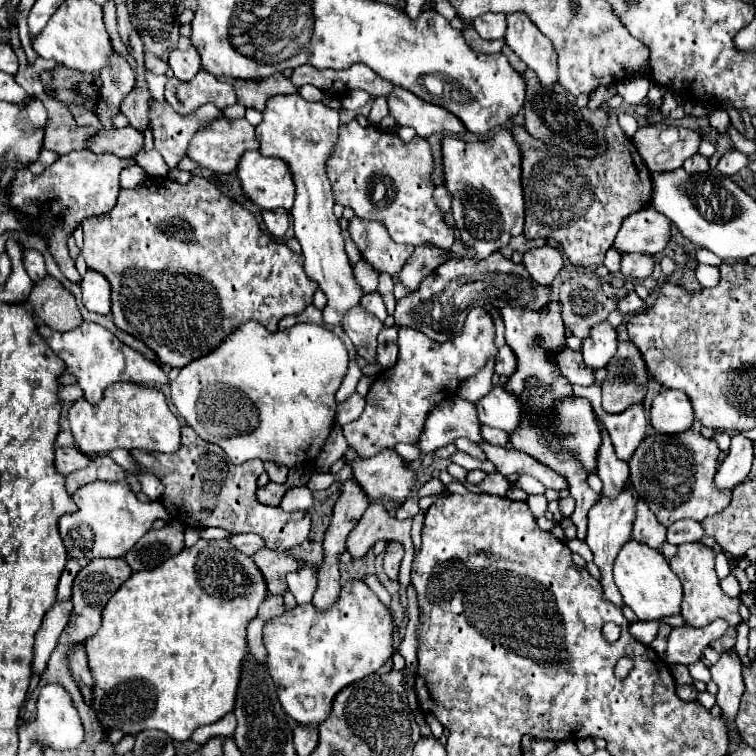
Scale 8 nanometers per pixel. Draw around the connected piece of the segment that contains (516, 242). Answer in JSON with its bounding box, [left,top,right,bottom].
[499,236,545,258]

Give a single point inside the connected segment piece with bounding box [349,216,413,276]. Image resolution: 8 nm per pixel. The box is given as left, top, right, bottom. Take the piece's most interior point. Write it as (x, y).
(385, 255)

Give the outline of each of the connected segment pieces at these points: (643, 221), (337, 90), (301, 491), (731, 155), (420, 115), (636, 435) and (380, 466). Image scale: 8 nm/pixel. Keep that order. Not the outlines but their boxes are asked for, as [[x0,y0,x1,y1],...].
[[613,206,669,256],[291,64,391,96],[280,486,313,512],[715,150,749,176],[387,86,465,138],[593,404,647,462],[343,448,417,502]]

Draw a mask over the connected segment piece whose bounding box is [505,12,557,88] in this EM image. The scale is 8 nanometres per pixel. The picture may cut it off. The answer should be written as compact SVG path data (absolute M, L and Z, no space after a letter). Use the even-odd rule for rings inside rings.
M525 12L507 14L507 34L505 42L511 44L511 50L531 68L543 86L551 88L557 82L557 54L539 32L539 28L525 16Z

